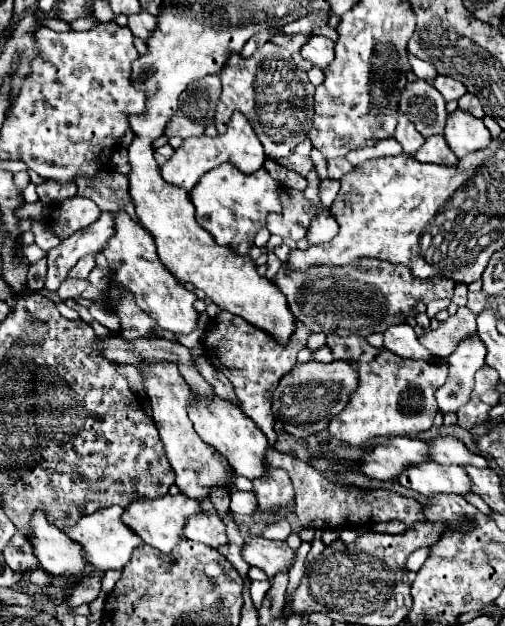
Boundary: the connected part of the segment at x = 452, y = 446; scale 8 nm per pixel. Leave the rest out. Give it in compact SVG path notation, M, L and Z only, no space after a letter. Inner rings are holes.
M441 436L431 442L431 458L439 464L457 464L457 466L477 466L489 468L489 460L481 454L471 452L461 440L451 436Z

